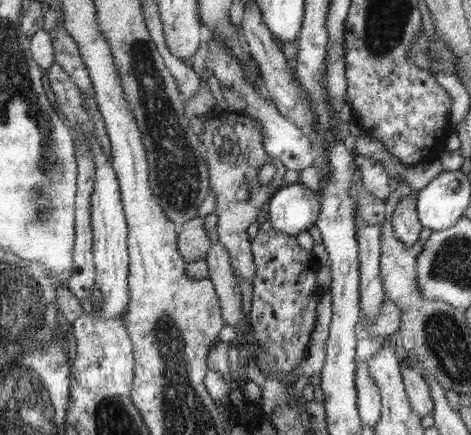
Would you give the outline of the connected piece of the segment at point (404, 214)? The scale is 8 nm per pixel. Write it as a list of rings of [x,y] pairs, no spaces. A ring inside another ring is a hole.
[[[413,194],[405,195],[398,201],[391,215],[391,223],[398,239],[406,246],[412,246],[420,239],[424,225],[419,218]]]

